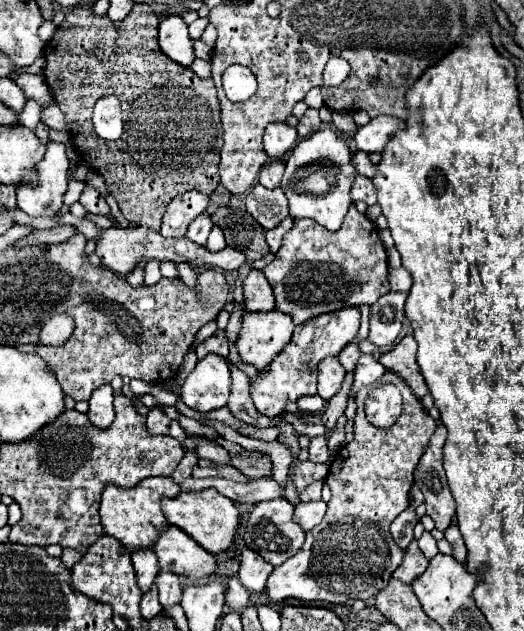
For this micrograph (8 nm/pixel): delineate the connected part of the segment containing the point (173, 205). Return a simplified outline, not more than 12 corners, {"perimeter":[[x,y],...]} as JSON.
{"perimeter":[[192,190],[166,208],[160,234],[184,236],[208,206],[208,196]]}

